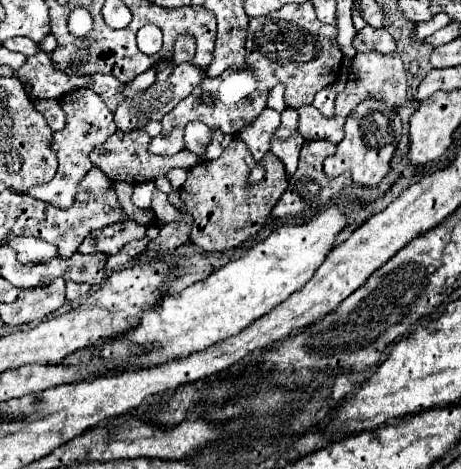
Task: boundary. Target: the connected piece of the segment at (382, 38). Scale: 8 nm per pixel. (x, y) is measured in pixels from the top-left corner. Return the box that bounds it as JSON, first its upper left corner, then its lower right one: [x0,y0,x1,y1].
[353,26,397,54]

